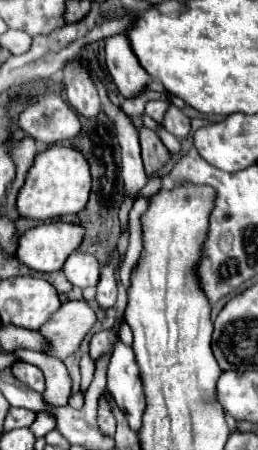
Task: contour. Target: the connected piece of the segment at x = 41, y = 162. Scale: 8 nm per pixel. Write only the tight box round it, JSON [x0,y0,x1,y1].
[18,145,92,221]

